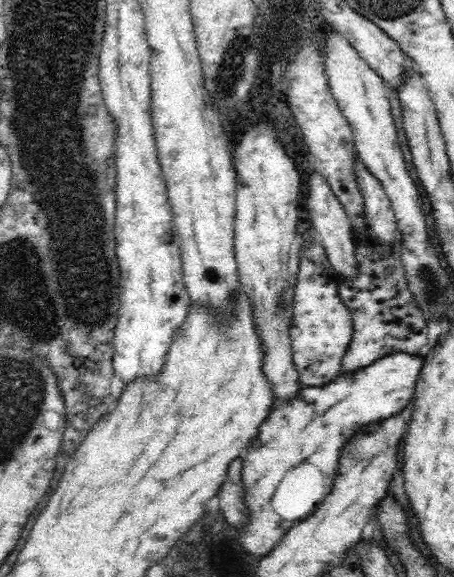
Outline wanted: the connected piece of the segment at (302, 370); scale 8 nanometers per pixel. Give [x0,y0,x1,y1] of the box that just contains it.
[290,233,354,387]

